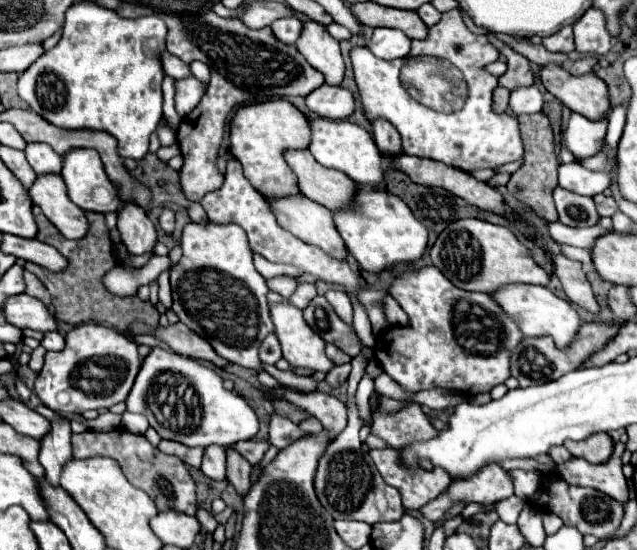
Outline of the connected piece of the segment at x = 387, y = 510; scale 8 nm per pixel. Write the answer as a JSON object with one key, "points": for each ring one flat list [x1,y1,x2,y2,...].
{"points":[[361,346,363,350,351,360,351,374,349,374,349,394,347,394,347,414,349,414,349,424,347,428,333,438,329,448,325,450,323,458,319,460,319,468,315,474,315,488,317,488,317,498,323,504,323,508,335,518,343,520,361,520,367,524,375,522,393,522,405,514,405,508,401,504,399,492,385,484,379,470,375,468,373,460,367,454,367,448,359,440,359,428,361,428,361,418,355,408,355,390,361,380,361,370,365,370,365,364,369,358,373,358,373,348]]}

